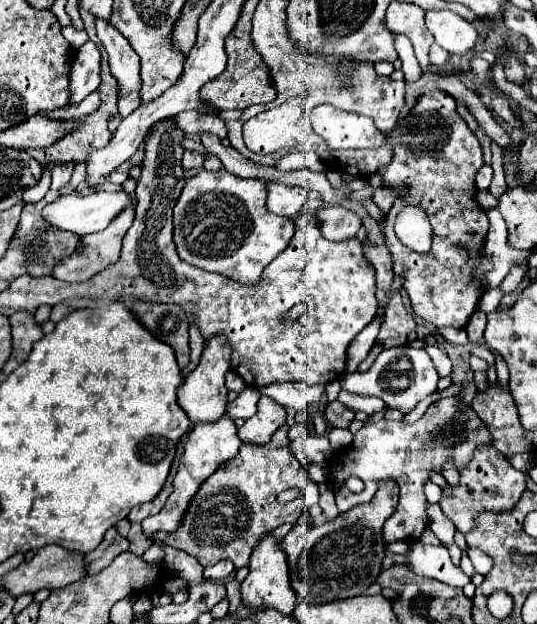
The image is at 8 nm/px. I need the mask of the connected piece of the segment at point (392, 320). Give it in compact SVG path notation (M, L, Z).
M394 294L388 308L386 308L386 316L380 328L380 334L374 342L374 348L370 350L368 358L358 366L359 372L365 372L368 368L372 368L376 356L390 346L398 346L398 344L406 344L408 342L408 332L416 330L416 320L412 314L406 312L400 294Z

